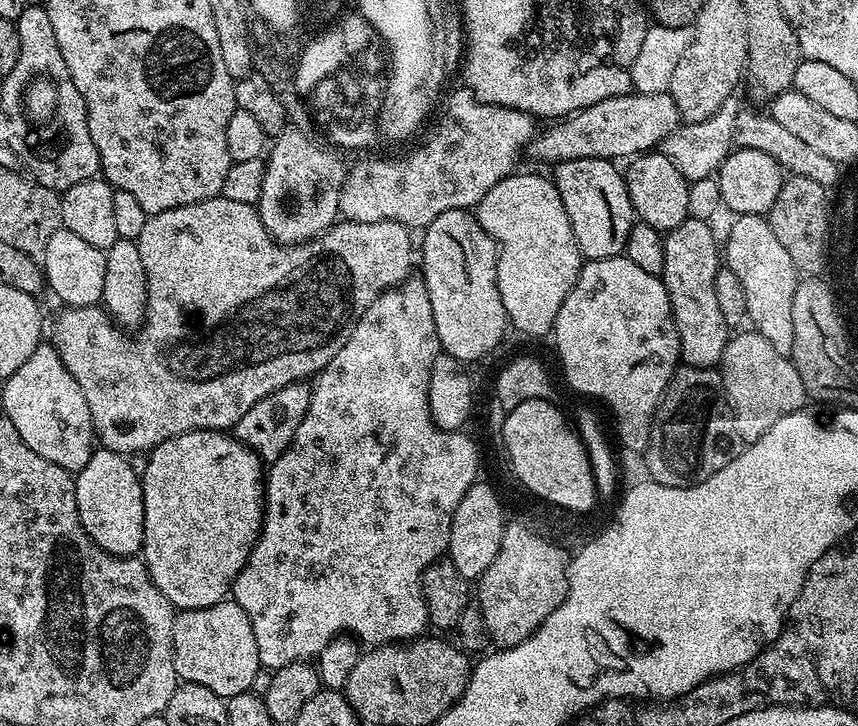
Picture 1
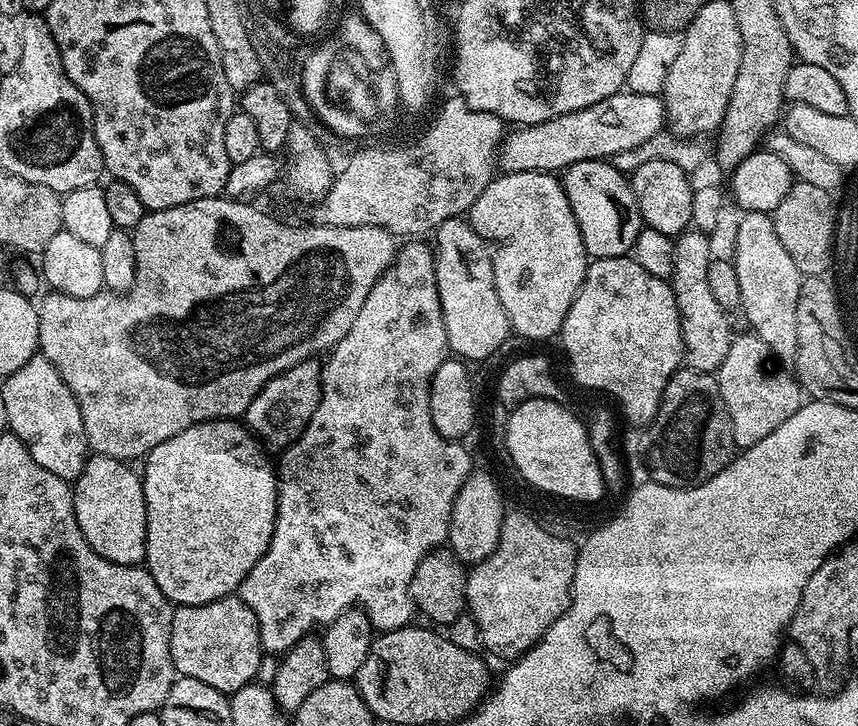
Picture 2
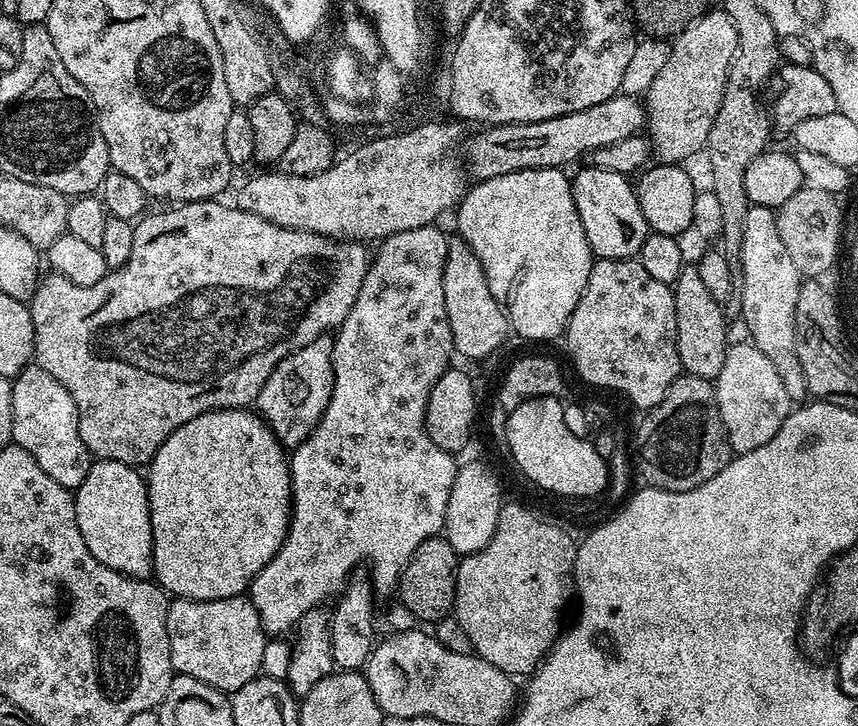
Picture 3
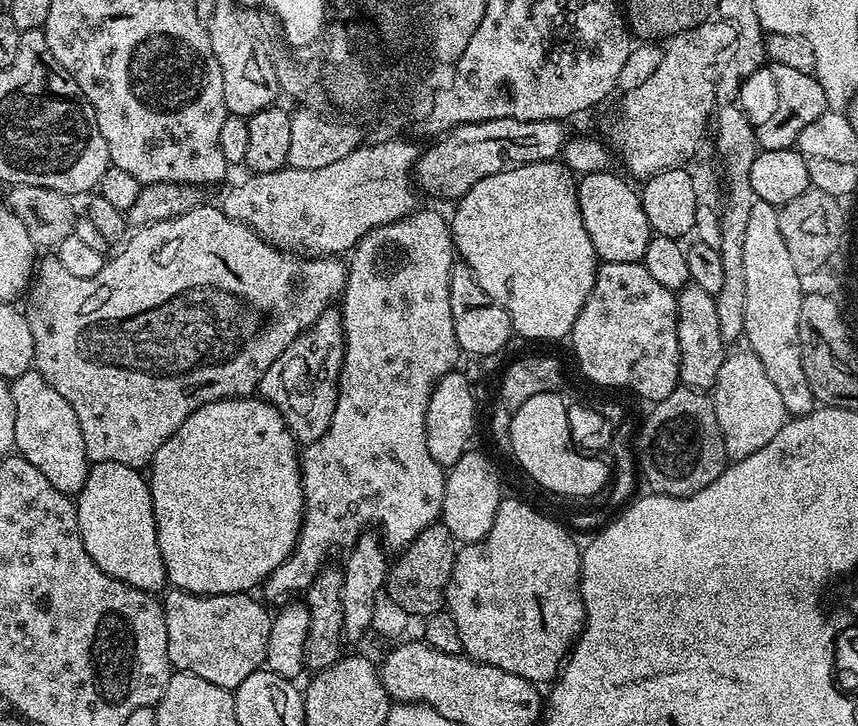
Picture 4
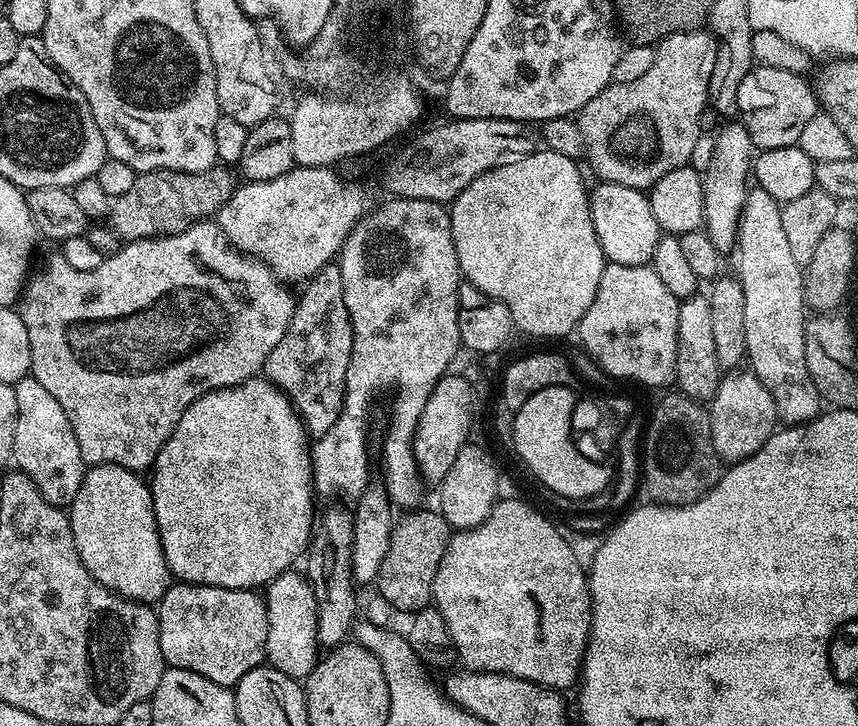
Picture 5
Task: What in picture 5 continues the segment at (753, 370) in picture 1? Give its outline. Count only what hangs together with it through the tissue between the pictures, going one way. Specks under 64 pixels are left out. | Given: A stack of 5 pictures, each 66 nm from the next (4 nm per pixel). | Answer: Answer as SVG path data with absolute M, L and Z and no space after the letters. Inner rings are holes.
M732 370L721 379L708 417L714 450L728 466L754 455L778 428L774 398L751 370Z

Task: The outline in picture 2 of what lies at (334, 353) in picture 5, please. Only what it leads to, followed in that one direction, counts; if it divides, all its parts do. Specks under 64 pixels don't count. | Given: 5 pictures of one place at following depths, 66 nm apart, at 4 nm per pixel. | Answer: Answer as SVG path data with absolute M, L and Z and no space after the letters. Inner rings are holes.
M316 358L298 362L290 366L290 370L270 378L270 382L266 382L266 386L254 398L254 402L250 402L242 420L248 431L264 445L265 449L289 448L302 434L302 430L306 430L310 418L314 418L314 410L318 410L321 367L321 361Z

